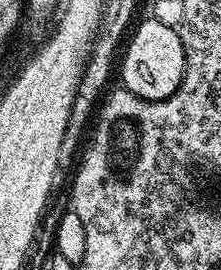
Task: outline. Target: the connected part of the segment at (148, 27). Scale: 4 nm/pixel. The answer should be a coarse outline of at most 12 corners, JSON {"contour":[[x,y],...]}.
{"contour":[[152,17],[133,28],[121,86],[167,99],[182,83],[181,34]]}

